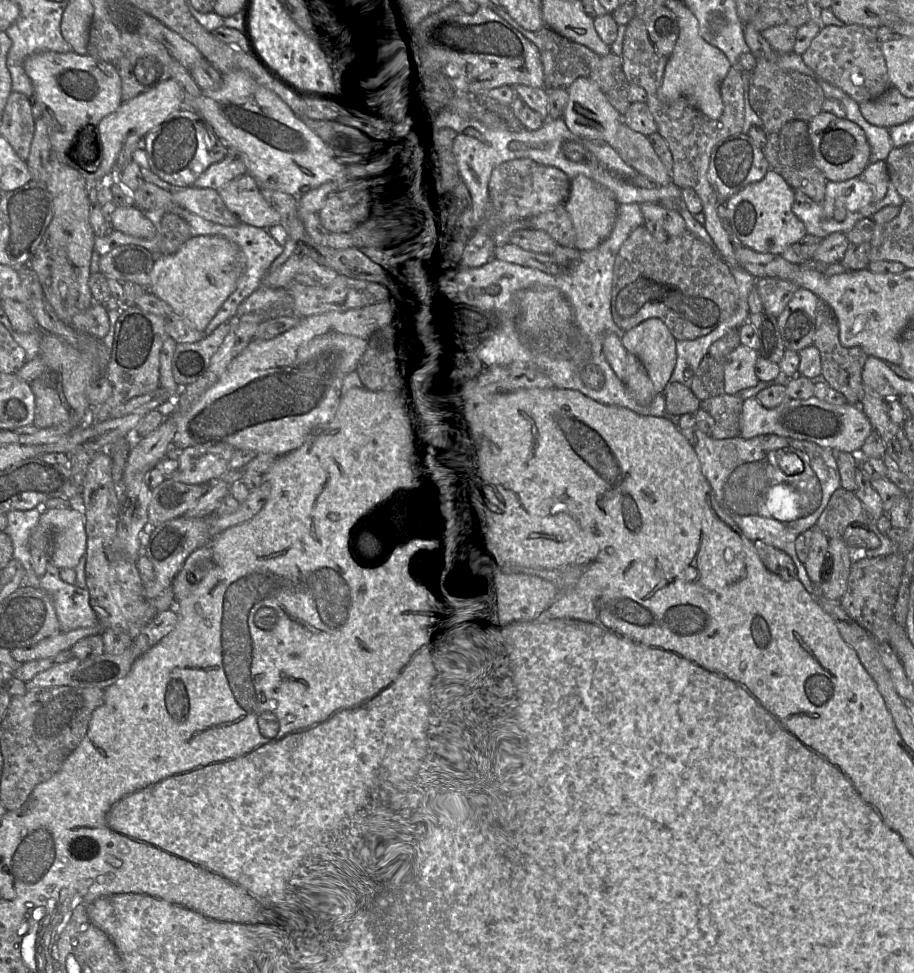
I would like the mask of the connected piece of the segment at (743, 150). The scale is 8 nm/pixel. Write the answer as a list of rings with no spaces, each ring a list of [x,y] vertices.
[[[737,133],[722,139],[711,152],[708,180],[716,194],[718,204],[725,203],[746,186],[761,181],[770,170],[763,149],[746,133]]]

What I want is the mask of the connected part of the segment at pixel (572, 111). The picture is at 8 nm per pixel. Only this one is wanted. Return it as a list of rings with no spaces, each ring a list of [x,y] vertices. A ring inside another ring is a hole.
[[[580,77],[567,90],[569,100],[563,119],[568,128],[582,140],[611,143],[622,123],[622,115],[609,103],[599,86],[587,77]]]

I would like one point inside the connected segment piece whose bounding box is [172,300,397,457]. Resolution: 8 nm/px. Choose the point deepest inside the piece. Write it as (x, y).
(276, 392)

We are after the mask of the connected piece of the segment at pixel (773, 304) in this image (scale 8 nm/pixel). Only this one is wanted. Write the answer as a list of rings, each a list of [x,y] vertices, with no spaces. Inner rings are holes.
[[[759,278],[756,280],[755,287],[764,311],[778,317],[800,286],[779,278]]]

